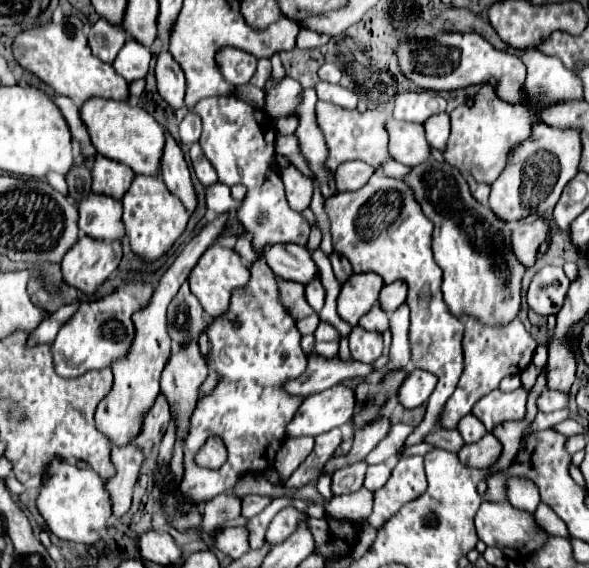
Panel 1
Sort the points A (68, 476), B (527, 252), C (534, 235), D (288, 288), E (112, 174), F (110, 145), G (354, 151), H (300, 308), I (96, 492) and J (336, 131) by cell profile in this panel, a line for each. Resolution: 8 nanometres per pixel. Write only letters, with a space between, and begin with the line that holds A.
A I
B C
D H
E
F
G J

